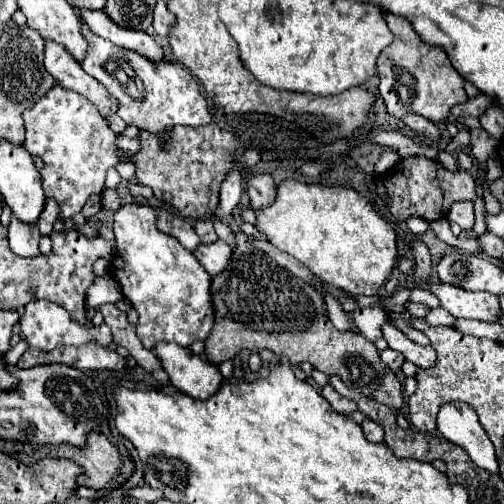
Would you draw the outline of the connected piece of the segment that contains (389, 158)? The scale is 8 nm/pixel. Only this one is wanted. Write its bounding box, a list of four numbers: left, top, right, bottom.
[376,150,400,172]

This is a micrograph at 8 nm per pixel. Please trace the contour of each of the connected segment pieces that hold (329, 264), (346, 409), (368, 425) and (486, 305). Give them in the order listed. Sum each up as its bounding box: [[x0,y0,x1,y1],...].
[[256,180,398,294],[322,386,356,416],[362,418,384,444],[428,280,500,322]]

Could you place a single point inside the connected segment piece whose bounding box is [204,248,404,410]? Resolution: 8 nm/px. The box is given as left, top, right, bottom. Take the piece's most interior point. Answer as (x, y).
(257, 304)

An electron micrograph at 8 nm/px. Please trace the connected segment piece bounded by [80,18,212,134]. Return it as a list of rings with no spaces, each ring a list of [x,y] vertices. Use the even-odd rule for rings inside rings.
[[[80,18],[80,32],[88,42],[88,52],[82,60],[82,68],[96,78],[106,90],[120,102],[118,116],[126,124],[134,124],[138,128],[160,134],[162,130],[170,130],[172,126],[206,126],[210,124],[210,112],[206,98],[198,90],[198,82],[194,76],[176,62],[154,64],[148,58],[142,58],[136,52],[120,48],[98,34],[94,34],[88,24]]]

